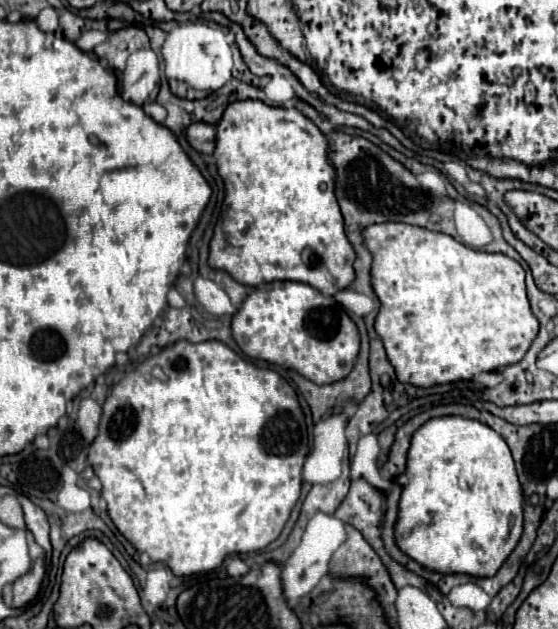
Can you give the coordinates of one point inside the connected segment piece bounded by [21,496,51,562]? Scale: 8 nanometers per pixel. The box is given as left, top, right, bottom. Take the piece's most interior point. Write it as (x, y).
(36, 519)

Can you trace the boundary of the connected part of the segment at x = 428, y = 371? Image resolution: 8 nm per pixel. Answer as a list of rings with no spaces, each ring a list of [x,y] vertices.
[[[401,222],[373,224],[365,228],[363,236],[373,254],[373,290],[381,300],[375,330],[385,344],[399,382],[429,388],[471,380],[483,372],[517,364],[525,356],[539,332],[539,322],[531,312],[525,294],[525,270],[517,260],[505,254],[473,250],[447,234]]]

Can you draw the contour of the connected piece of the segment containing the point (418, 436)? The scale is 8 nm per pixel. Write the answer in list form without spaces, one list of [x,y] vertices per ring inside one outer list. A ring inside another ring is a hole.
[[[461,416],[429,420],[429,424],[423,424],[413,434],[407,478],[409,484],[403,488],[399,520],[395,524],[397,546],[407,556],[413,556],[413,560],[435,572],[469,574],[475,578],[495,576],[523,534],[523,490],[505,440],[477,420]]]

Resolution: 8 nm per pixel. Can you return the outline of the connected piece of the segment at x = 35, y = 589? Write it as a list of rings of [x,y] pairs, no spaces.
[[[43,558],[37,560],[37,564],[19,580],[13,584],[13,606],[23,608],[32,603],[38,595],[42,582],[45,568],[43,568]]]

